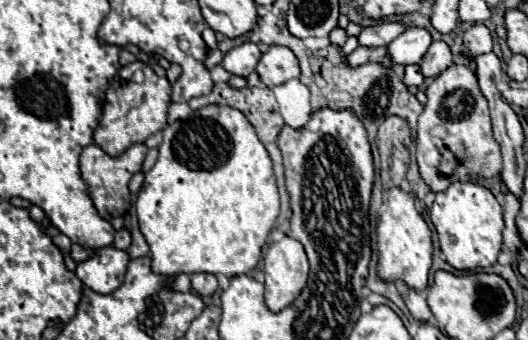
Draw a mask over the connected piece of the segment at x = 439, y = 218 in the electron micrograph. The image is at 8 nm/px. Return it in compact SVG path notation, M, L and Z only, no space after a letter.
M454 182L448 190L438 192L430 208L430 220L436 228L446 262L456 270L482 270L496 262L502 248L502 208L494 194L478 184Z

